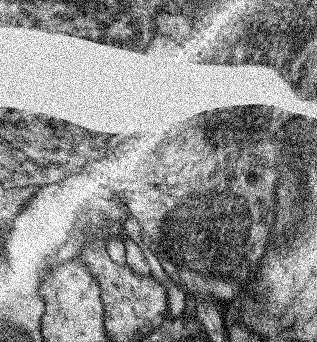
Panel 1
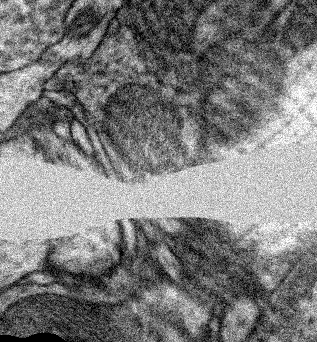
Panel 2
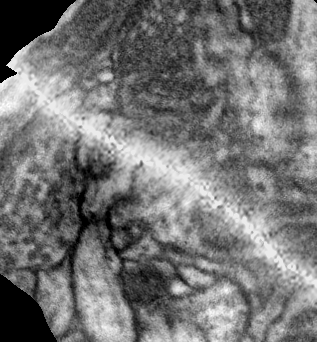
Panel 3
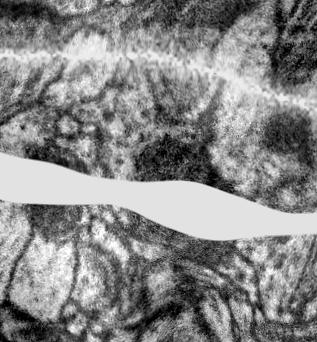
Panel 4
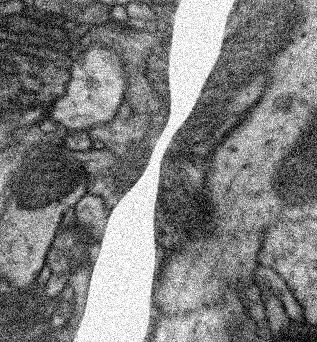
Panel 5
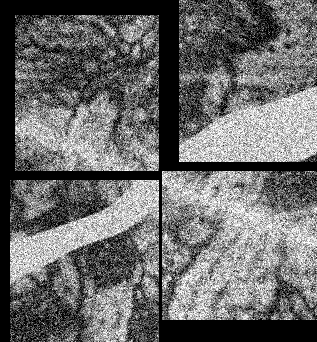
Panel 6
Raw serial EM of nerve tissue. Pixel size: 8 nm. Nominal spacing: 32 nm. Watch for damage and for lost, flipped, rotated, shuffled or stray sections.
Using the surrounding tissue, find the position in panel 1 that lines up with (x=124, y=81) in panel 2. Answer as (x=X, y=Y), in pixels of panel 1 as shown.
(x=184, y=196)

